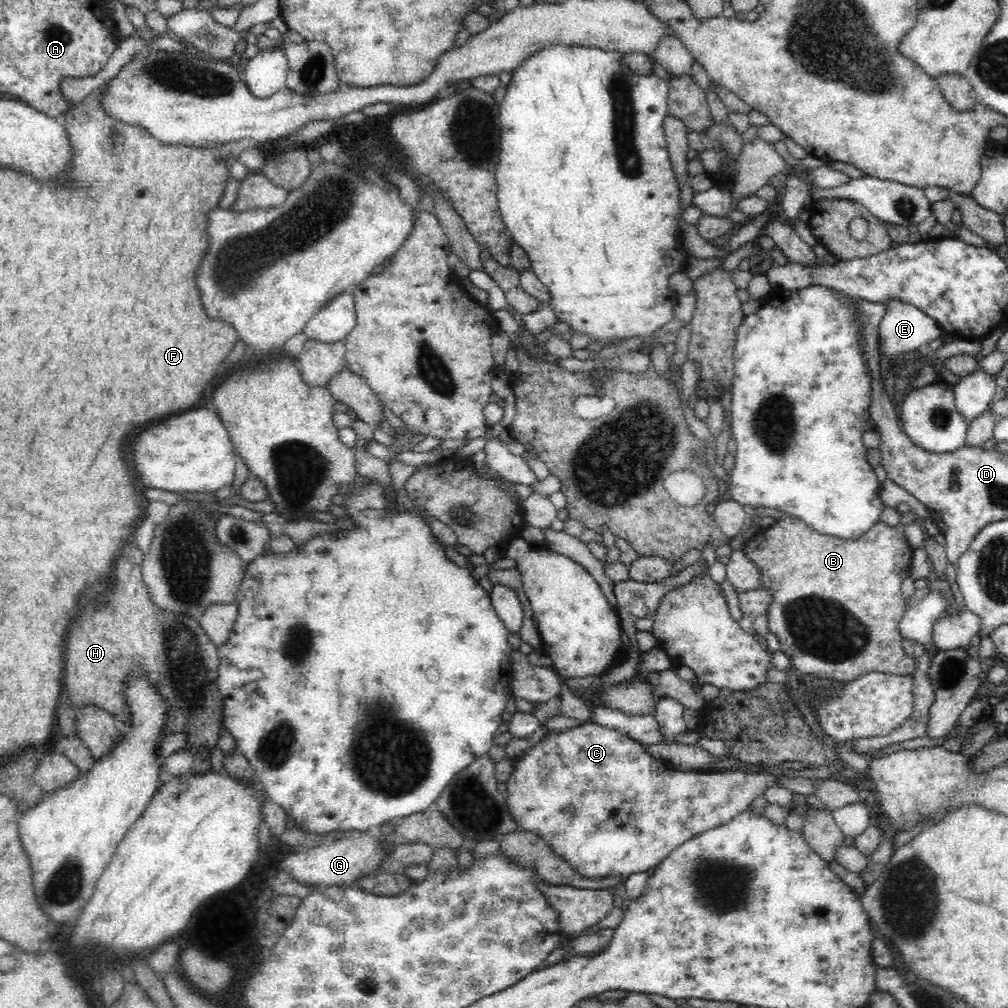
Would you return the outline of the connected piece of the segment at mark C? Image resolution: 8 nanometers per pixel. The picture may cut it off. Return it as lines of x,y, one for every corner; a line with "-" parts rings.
586,723
580,724
578,726
572,727
570,729
565,730
564,732
559,733
545,733
544,736
540,739
540,742
536,742
536,744
532,745
532,748
524,749
524,754
513,760
514,770
511,773
511,776
506,780
506,793
505,793
505,802
507,805
507,810
509,816
512,817
512,821
516,823
517,828
523,830
523,832
530,832
535,836
538,836
549,848
551,848
552,853
556,853
560,859
564,859
576,873
580,874
580,876
584,878
590,879
605,879
606,877
618,877
618,878
627,878
631,874
636,874
639,872
648,872
652,873
655,868
664,860
672,851
676,850
676,848
680,848
684,842
688,842
688,840
692,840
692,838
696,838
696,836
700,836
700,834
704,834
704,832
708,832
708,830
714,830
714,828
718,828
718,826
724,826
729,820
732,820
736,816
740,816
742,812
746,812
748,807
758,799
764,792
767,790
768,786
772,786
772,782
776,783
775,776
776,771
773,771
773,774
745,774
745,772
732,772
732,774
695,774
694,772
681,772
680,769
671,768
668,764
664,762
658,761
651,754
648,754
645,751
645,748
636,743
636,741
629,739
628,736
616,731
616,729
604,728
600,726
598,723

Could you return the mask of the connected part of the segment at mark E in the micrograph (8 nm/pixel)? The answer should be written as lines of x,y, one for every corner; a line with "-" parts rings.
888,302
884,320
879,325
879,356
894,361
900,355
922,351
944,333
940,326
919,308
904,302

